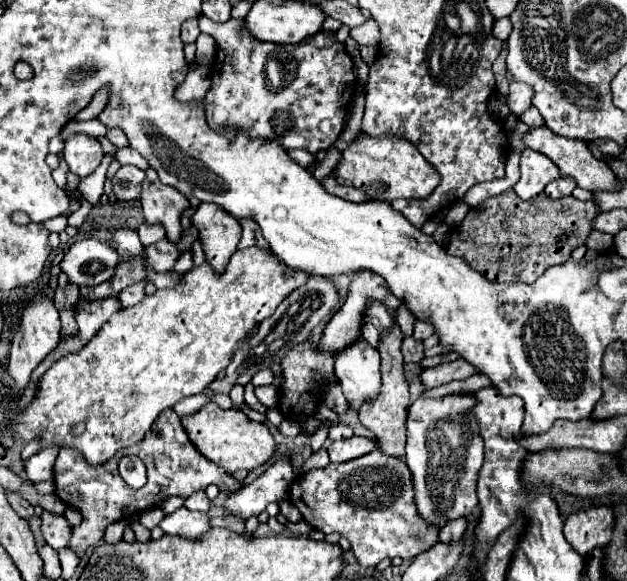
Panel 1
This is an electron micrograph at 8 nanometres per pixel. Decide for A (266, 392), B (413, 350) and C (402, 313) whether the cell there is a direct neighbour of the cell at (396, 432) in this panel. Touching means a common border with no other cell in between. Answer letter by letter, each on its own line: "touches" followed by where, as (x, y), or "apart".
A: apart
B: touches (400, 350)
C: touches (399, 327)

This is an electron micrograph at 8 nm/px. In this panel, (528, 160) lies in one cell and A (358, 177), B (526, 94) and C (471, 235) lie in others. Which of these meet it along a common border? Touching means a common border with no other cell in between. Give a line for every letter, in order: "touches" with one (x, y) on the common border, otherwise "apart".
A: apart
B: apart
C: touches (524, 199)

